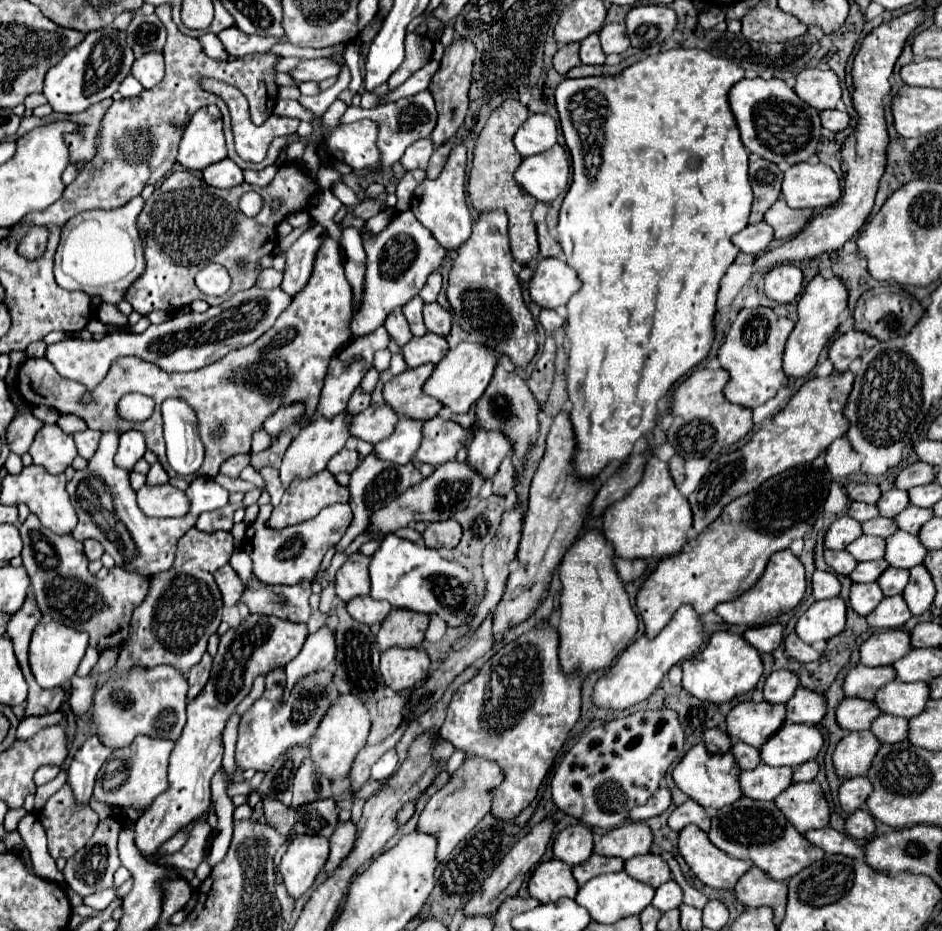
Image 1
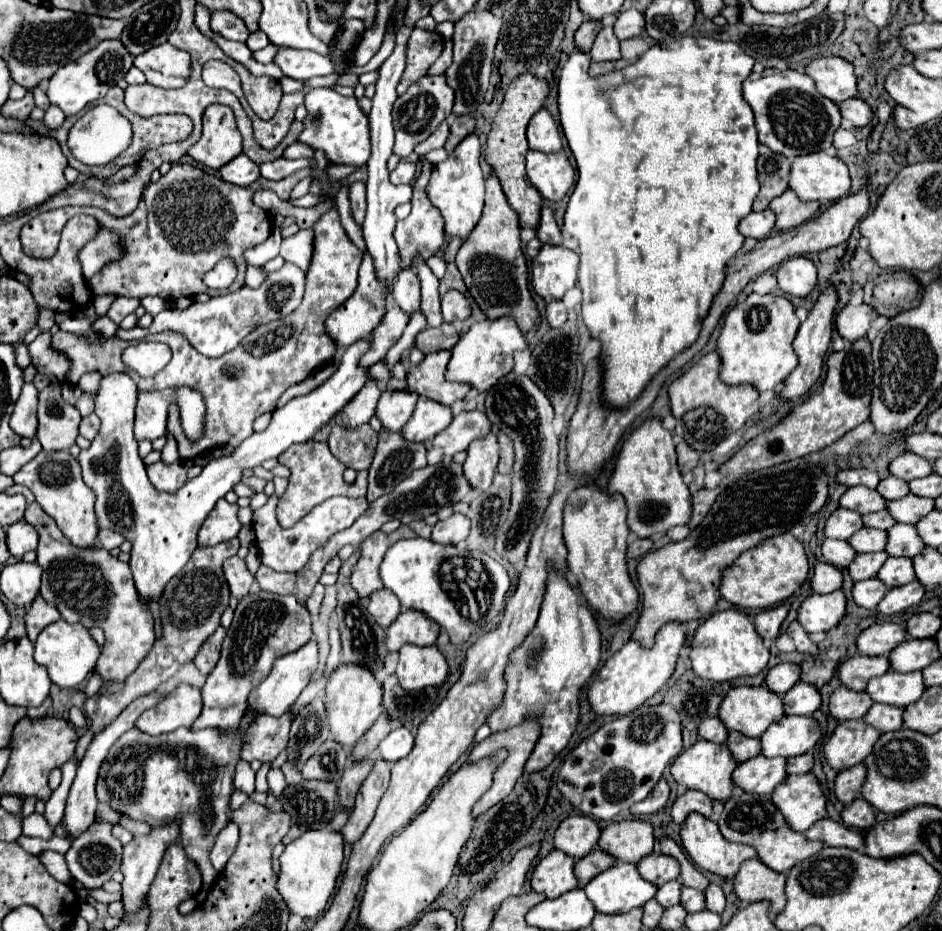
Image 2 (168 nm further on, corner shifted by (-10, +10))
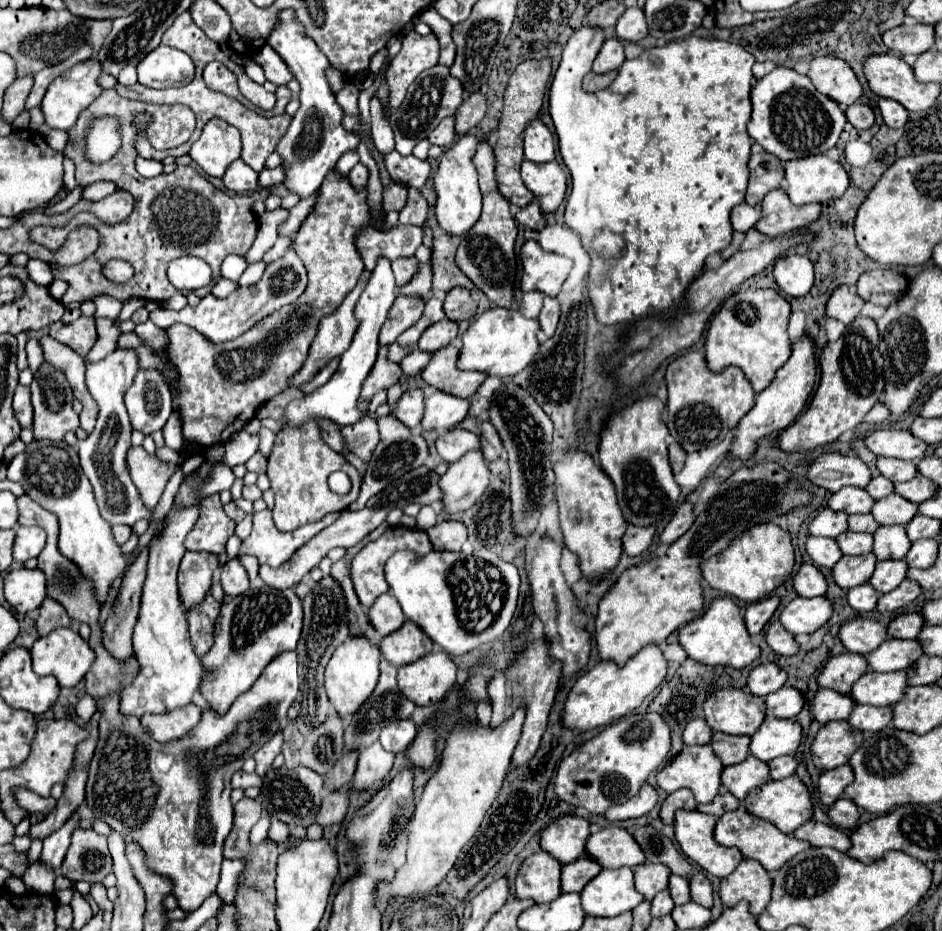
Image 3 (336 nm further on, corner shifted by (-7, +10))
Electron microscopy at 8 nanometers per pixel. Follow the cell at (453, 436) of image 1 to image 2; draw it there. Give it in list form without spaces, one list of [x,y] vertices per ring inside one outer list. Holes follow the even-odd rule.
[[[461,412],[453,422],[433,438],[433,446],[441,446],[447,456],[463,452],[473,440],[483,438],[491,432],[491,422],[485,412]]]

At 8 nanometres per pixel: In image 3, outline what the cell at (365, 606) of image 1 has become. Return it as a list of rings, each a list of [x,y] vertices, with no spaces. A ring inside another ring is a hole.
[[[390,592],[376,598],[368,610],[368,618],[382,636],[388,636],[404,624],[404,612],[400,612],[400,604]]]

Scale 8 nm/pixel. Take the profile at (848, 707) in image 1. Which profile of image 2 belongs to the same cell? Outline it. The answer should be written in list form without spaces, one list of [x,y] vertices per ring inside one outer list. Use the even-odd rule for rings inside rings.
[[[837,688],[829,698],[829,714],[843,722],[853,718],[863,718],[873,700],[865,692],[851,692],[849,688]]]

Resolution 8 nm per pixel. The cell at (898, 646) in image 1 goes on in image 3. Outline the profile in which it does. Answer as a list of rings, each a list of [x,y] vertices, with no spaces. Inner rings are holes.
[[[850,620],[840,628],[840,640],[848,652],[870,654],[888,638],[886,626],[874,620]]]

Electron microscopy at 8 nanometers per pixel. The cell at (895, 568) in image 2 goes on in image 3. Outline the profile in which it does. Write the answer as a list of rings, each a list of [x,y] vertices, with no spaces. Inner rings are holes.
[[[884,560],[884,562],[876,564],[876,570],[870,578],[870,584],[878,592],[884,594],[884,592],[894,590],[906,578],[906,572],[908,572],[906,560]]]

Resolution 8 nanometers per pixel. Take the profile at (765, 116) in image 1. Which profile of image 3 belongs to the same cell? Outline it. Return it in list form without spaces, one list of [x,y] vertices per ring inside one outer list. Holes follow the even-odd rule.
[[[776,66],[768,76],[758,78],[756,84],[752,86],[750,92],[750,100],[752,100],[752,120],[748,122],[748,134],[754,142],[758,142],[766,152],[778,156],[782,162],[788,162],[792,158],[802,158],[808,154],[824,154],[826,150],[834,148],[844,124],[846,124],[846,116],[844,112],[838,108],[836,102],[832,102],[828,96],[820,94],[808,76],[802,76],[790,68],[784,66]]]

